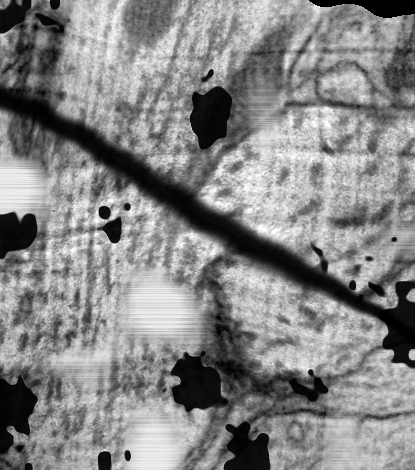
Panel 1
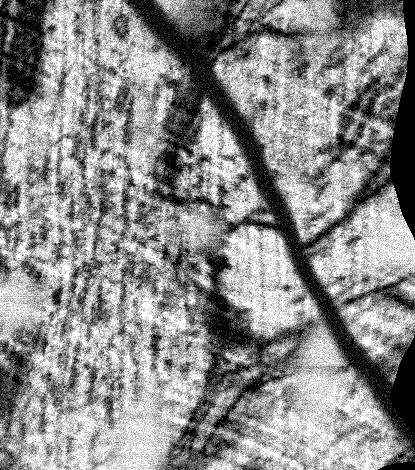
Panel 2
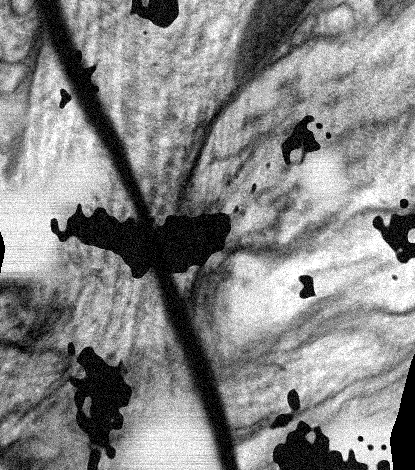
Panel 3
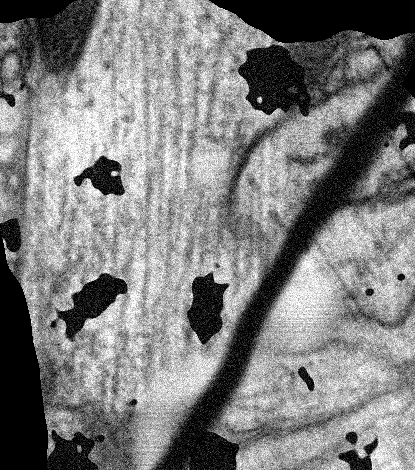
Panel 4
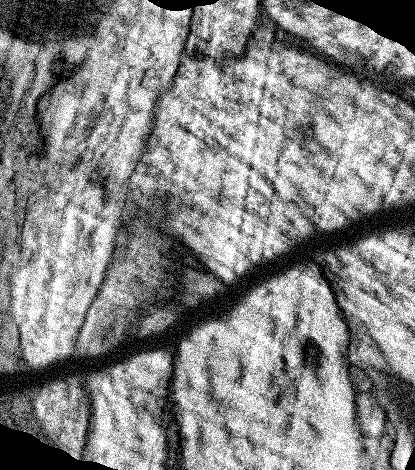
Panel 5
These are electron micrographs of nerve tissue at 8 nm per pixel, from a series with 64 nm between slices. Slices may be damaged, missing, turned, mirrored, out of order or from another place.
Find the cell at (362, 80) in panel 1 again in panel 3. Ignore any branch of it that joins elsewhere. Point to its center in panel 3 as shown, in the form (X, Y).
(334, 23)

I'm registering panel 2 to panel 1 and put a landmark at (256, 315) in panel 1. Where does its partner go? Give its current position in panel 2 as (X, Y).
(249, 289)

